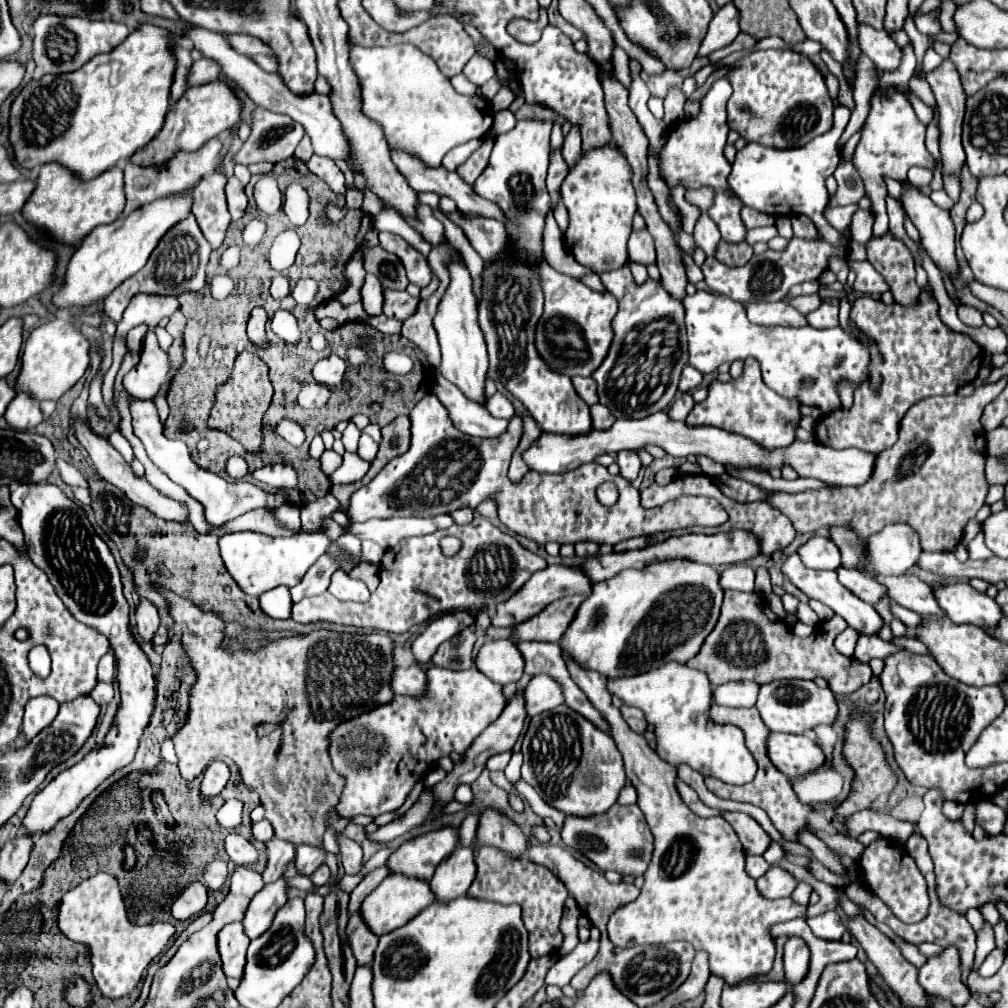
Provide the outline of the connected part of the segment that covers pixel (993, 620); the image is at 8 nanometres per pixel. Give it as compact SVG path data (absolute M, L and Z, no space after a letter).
M955 583L947 587L935 587L935 597L941 609L953 623L969 623L991 631L1005 617L1003 609L987 593L975 591L969 583Z

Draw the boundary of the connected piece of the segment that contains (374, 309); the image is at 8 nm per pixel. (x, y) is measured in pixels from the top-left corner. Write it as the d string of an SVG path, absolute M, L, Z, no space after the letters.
M367 273L365 285L363 285L363 307L369 315L381 315L383 313L383 285L375 275Z

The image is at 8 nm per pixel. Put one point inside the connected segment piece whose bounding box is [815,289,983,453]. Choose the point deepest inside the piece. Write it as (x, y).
(922, 357)

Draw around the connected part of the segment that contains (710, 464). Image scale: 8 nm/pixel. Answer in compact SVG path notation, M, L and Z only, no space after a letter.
M697 457L697 459L699 459L699 465L701 465L701 471L703 471L703 473L707 473L707 475L711 475L711 477L725 473L725 467L723 467L721 463L715 463L715 461L707 459L707 457Z

